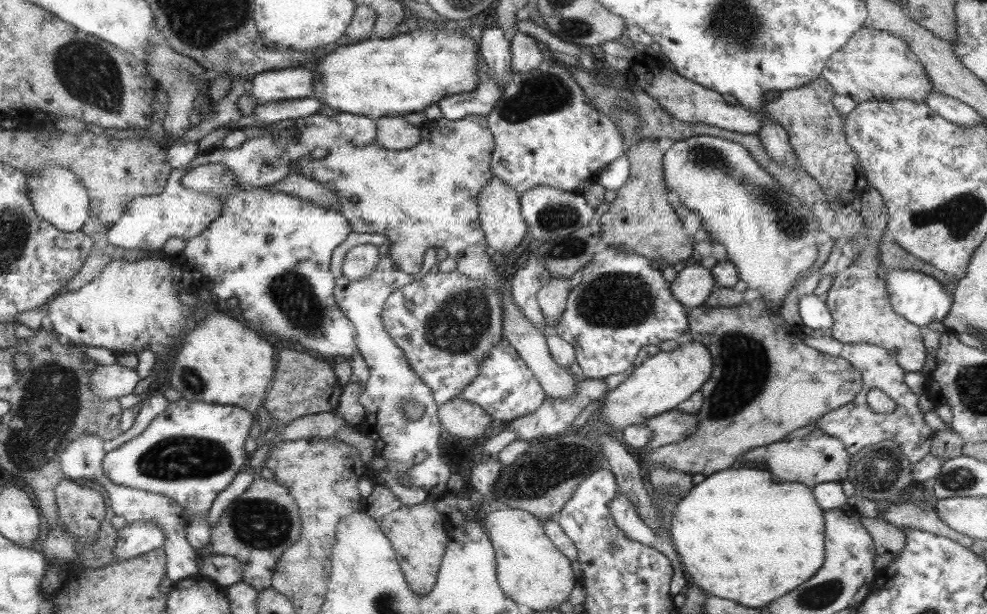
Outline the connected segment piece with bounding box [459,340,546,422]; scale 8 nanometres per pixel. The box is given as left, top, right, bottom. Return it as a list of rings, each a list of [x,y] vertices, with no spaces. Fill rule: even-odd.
[[[504,340],[483,358],[479,376],[473,378],[459,398],[482,406],[497,421],[508,422],[536,412],[546,397],[531,368],[522,360],[519,352]]]

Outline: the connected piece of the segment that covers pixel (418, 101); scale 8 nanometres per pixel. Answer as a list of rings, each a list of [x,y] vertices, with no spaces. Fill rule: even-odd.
[[[439,25],[438,29],[432,32],[413,27],[412,32],[400,33],[396,37],[390,37],[387,39],[372,37],[355,44],[349,42],[346,45],[338,47],[334,52],[324,56],[320,63],[317,66],[314,66],[314,92],[312,92],[312,97],[316,97],[316,99],[322,103],[322,106],[326,104],[326,106],[329,106],[339,113],[367,116],[372,122],[376,122],[382,117],[396,118],[408,116],[412,114],[412,112],[422,112],[427,109],[428,106],[436,105],[439,100],[442,100],[442,98],[474,90],[478,85],[478,82],[476,82],[476,80],[478,80],[476,72],[478,72],[479,69],[479,58],[481,55],[479,52],[479,41],[468,35],[467,31],[468,30],[464,31],[456,29],[450,25]]]

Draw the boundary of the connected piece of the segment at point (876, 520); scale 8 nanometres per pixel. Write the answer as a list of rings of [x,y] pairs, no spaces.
[[[863,517],[863,523],[875,540],[875,548],[878,552],[875,560],[876,568],[886,568],[904,549],[906,533],[881,517]]]

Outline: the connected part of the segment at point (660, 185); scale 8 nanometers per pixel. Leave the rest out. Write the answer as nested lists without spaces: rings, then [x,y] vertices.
[[[643,138],[637,145],[627,150],[631,161],[631,176],[622,189],[617,190],[617,198],[609,204],[609,210],[601,215],[601,238],[605,246],[623,247],[651,259],[660,270],[674,266],[677,262],[693,256],[694,240],[686,235],[681,217],[676,214],[672,197],[664,183],[664,152],[658,141]]]

